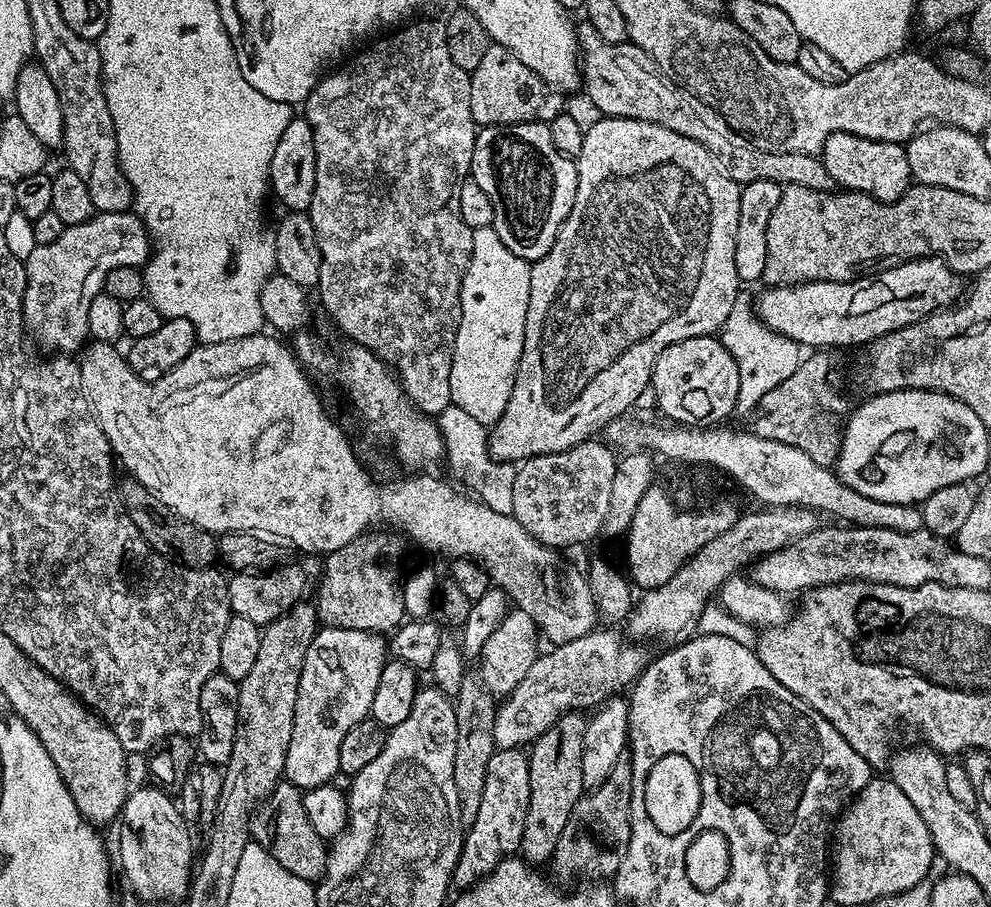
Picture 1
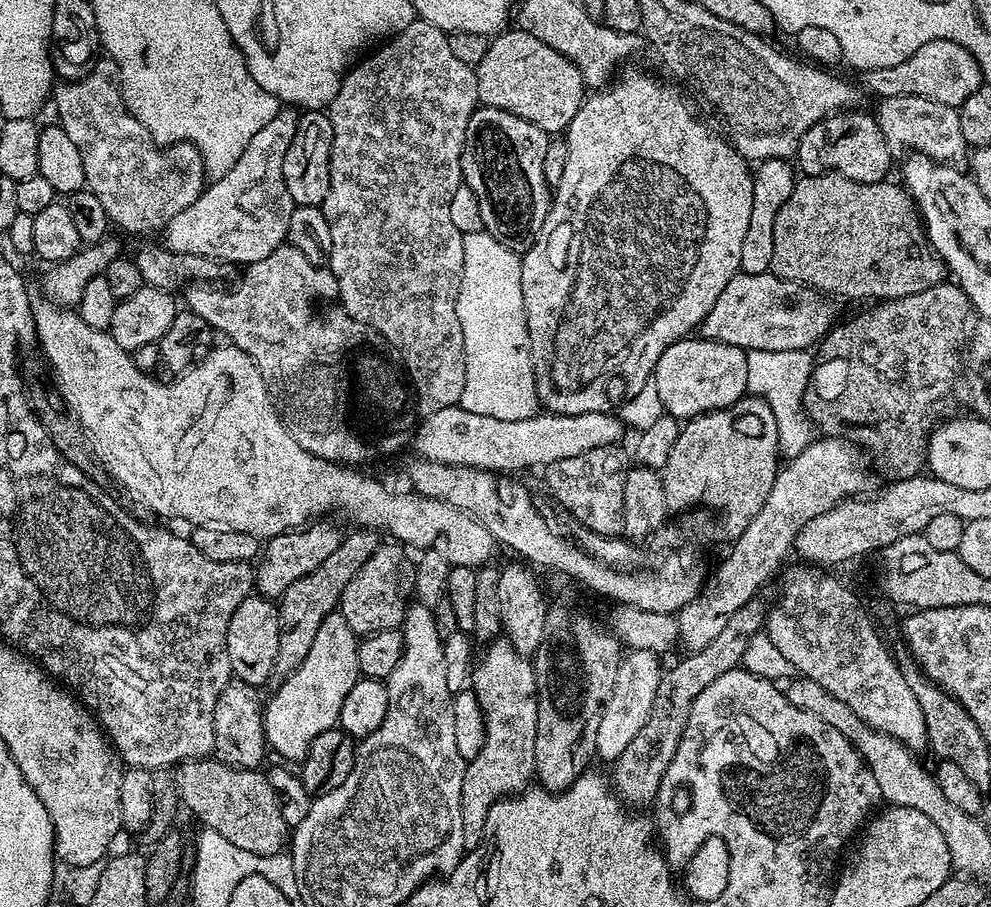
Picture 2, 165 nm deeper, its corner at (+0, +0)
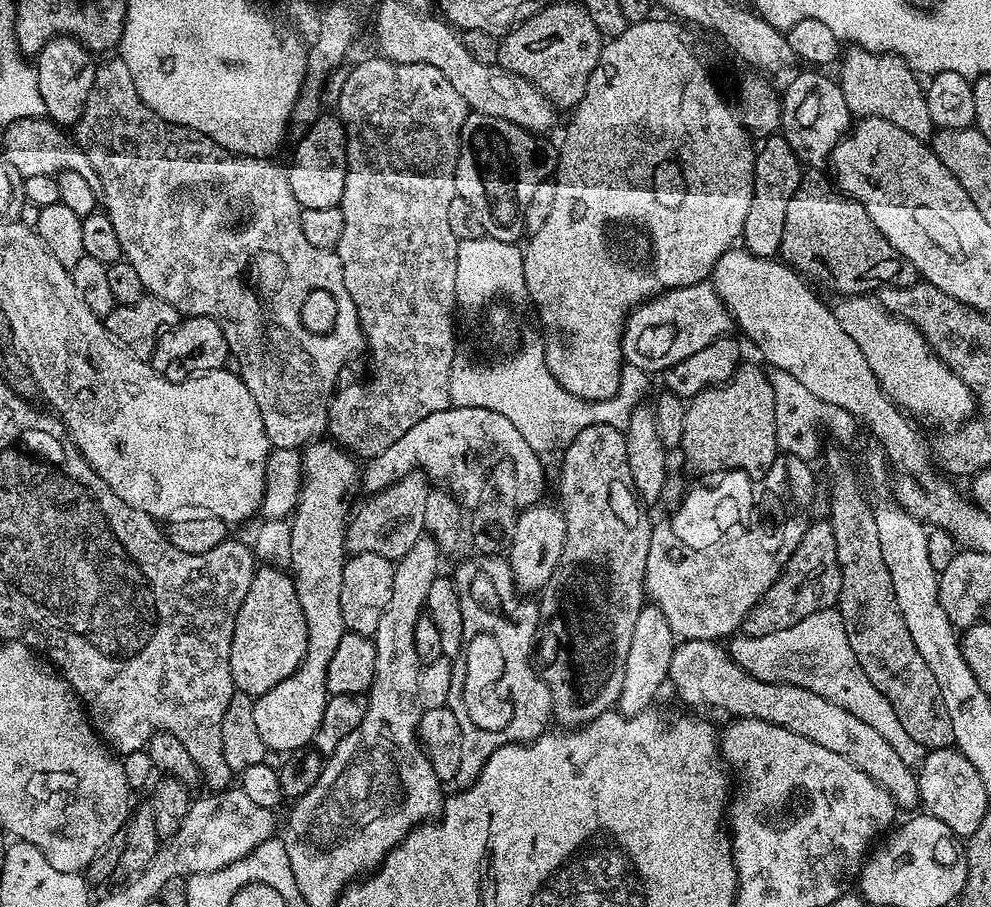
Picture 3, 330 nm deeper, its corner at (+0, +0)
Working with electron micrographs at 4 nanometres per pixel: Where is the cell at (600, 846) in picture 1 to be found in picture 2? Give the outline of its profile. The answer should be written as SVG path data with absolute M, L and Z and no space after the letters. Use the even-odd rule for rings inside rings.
M757 598L746 602L746 606L742 606L742 610L738 610L738 614L730 618L730 622L726 622L726 627L707 646L702 646L702 650L697 652L684 654L673 668L665 667L661 671L658 694L654 694L654 706L650 706L650 714L642 730L638 730L630 746L626 746L626 750L622 750L622 754L611 765L610 783L613 792L619 796L621 805L640 810L643 809L640 808L643 804L651 805L655 801L662 774L674 758L694 698L710 682L714 682L714 678L737 667L746 652L748 640L765 627L766 604L762 600Z

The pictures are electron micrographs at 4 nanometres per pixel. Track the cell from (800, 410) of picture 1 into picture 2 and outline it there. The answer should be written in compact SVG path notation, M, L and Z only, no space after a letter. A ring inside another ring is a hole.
M945 282L934 286L930 290L922 290L918 294L910 294L901 300L881 300L873 303L865 312L852 316L844 325L833 327L830 333L830 340L833 340L832 348L836 352L844 351L844 356L832 356L815 365L812 369L812 377L806 386L804 395L804 411L808 413L813 425L818 429L819 435L824 438L843 438L861 449L873 448L876 452L888 452L896 461L892 464L892 476L903 478L905 476L919 476L926 464L928 455L928 437L931 436L933 428L943 424L945 420L953 415L952 412L952 391L957 391L958 377L962 372L962 353L966 348L966 333L968 328L968 312L970 305L968 296L963 288L955 282Z

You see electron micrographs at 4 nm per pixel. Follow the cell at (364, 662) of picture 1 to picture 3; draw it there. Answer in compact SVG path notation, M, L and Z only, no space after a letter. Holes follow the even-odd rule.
M324 438L307 445L303 449L302 459L304 483L300 485L300 500L297 501L296 510L290 517L292 526L290 575L298 590L298 603L302 606L302 614L306 614L306 654L298 670L294 670L294 674L290 674L286 682L278 682L274 690L266 690L266 694L257 696L252 701L254 727L258 729L265 749L269 753L280 752L279 754L309 747L315 741L316 731L322 722L322 714L326 710L326 702L330 695L326 686L326 670L330 670L330 658L333 657L338 642L342 642L346 631L342 622L342 570L346 559L344 539L348 533L350 519L348 495L354 490L357 491L361 478L357 461L345 449Z

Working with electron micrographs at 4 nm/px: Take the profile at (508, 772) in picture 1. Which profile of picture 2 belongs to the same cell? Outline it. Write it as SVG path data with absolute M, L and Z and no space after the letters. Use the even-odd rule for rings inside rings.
M497 638L487 645L488 653L479 657L470 677L470 688L474 693L480 711L484 713L484 741L474 759L464 765L462 778L462 830L464 831L464 847L475 850L480 847L480 839L484 836L486 814L490 808L507 796L515 796L533 783L536 774L534 758L534 738L538 738L538 698L536 697L536 670L529 657L514 650L507 638Z

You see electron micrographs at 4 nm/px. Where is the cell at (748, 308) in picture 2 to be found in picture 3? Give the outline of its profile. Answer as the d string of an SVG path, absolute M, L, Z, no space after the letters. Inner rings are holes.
M711 283L691 284L664 292L639 304L624 324L624 337L620 345L624 351L624 362L638 366L638 370L649 374L663 374L667 368L698 354L720 336L733 331L734 321L728 307Z

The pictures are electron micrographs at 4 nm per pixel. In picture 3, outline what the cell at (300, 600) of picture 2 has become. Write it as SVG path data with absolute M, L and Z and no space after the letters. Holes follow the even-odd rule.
M412 472L409 476L406 478L402 478L398 482L394 482L390 486L386 486L386 490L382 490L381 492L373 492L371 495L367 497L368 501L365 502L364 505L361 506L360 509L355 509L354 515L349 519L348 522L348 533L346 534L346 538L344 539L344 546L345 549L351 555L357 556L358 554L382 554L382 558L386 558L390 561L398 561L401 560L402 557L404 557L406 554L410 554L410 550L414 546L414 542L418 542L422 539L422 537L425 535L425 528L424 528L424 521L425 521L425 507L426 507L426 498L427 494L430 489L430 481L427 476L424 475L423 472Z

